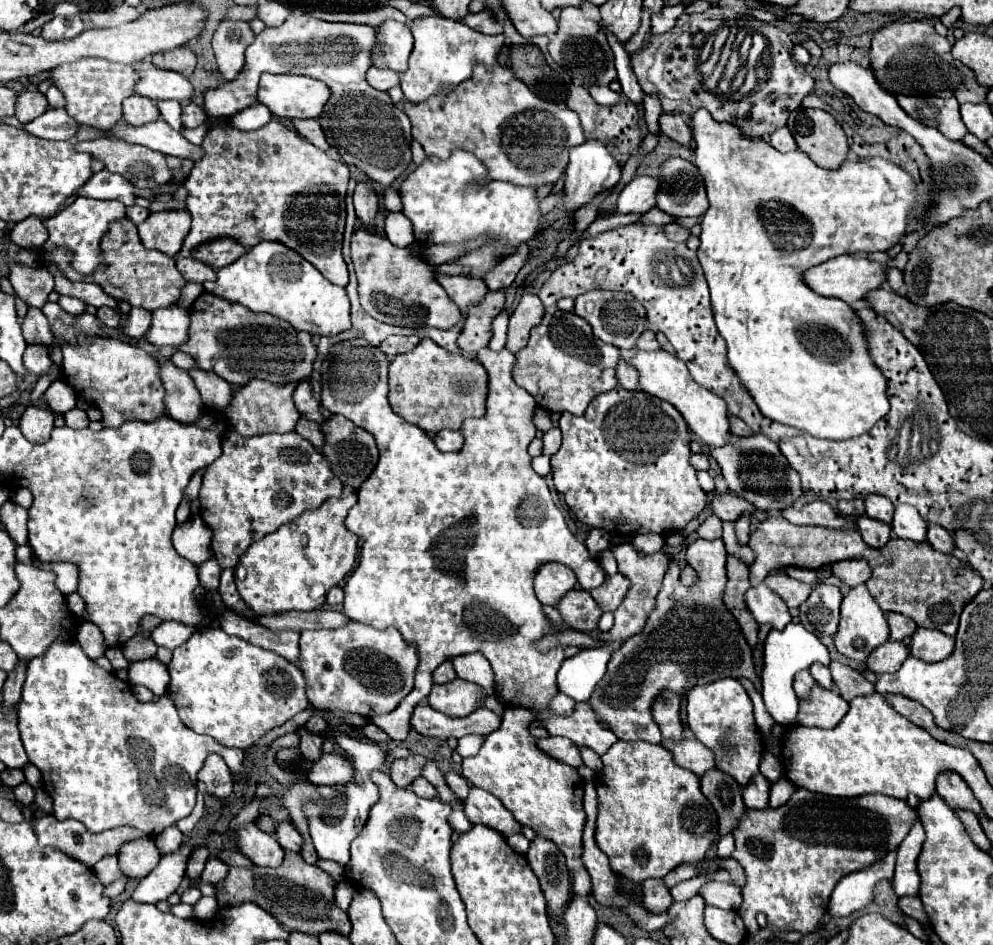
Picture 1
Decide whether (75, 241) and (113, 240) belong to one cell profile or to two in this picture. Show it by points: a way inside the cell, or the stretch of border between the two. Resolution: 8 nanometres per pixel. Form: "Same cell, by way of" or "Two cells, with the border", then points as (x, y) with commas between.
Two cells, with the border (97, 268), (103, 262), (104, 254), (101, 252), (100, 247), (103, 236), (105, 236), (113, 222), (123, 221), (126, 217)

